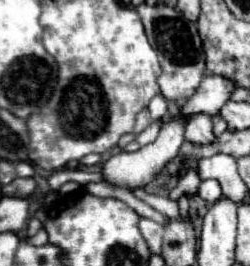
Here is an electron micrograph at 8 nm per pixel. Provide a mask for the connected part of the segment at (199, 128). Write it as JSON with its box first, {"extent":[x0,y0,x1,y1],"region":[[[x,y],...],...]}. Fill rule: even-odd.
{"extent":[185,113,215,145],"region":[[[197,113],[187,119],[185,123],[185,141],[191,141],[195,145],[207,145],[215,139],[213,135],[211,117],[205,113]]]}

